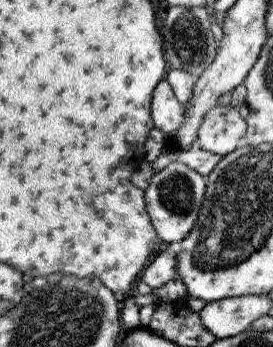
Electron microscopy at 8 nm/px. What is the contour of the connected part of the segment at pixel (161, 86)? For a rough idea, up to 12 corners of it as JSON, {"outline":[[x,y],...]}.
{"outline":[[168,80],[154,90],[153,125],[172,138],[184,111]]}

